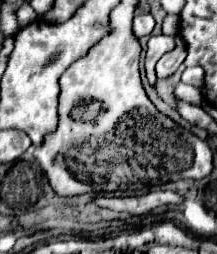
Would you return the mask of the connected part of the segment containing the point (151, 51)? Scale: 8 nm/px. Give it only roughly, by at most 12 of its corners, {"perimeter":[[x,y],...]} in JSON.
{"perimeter":[[151,36],[147,42],[147,80],[155,82],[157,60],[175,48],[175,36]]}

